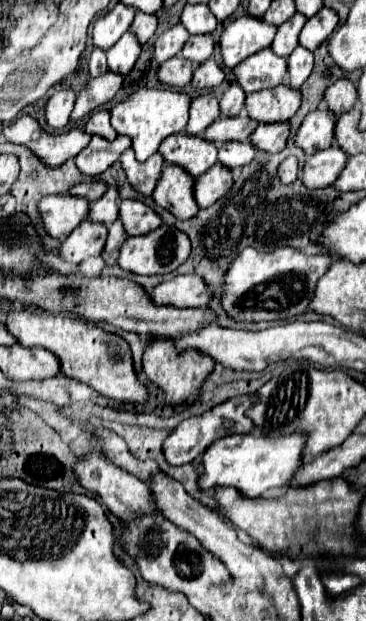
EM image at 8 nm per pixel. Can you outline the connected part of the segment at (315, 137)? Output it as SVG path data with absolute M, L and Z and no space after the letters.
M326 108L314 110L304 118L300 130L296 132L296 144L304 148L306 154L324 150L334 142L334 128L336 116L332 112L328 112Z

